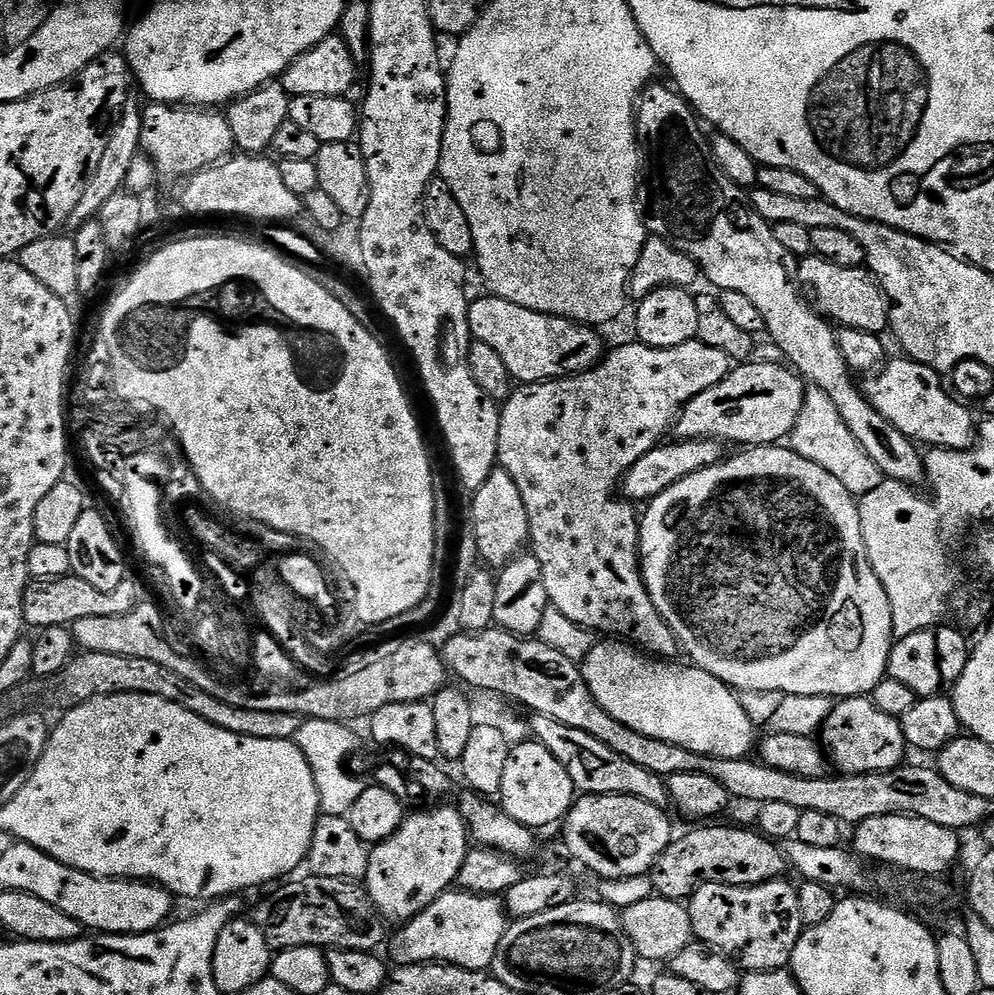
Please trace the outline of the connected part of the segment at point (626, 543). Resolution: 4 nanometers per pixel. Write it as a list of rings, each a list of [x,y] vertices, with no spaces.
[[[698,339],[669,348],[631,343],[620,344],[613,352],[611,349],[589,372],[513,387],[500,408],[498,464],[514,478],[514,486],[518,486],[522,502],[526,502],[530,552],[542,562],[549,605],[562,610],[578,626],[619,638],[653,657],[672,658],[681,651],[680,641],[658,614],[644,584],[640,570],[640,516],[627,499],[618,495],[618,489],[630,466],[642,454],[650,454],[667,437],[664,435],[673,431],[680,411],[694,397],[728,376],[734,361],[722,350]]]

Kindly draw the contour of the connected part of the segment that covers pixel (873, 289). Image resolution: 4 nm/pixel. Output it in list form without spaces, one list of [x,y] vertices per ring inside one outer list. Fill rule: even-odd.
[[[813,254],[799,261],[798,279],[809,293],[812,291],[816,295],[814,304],[820,315],[835,322],[840,328],[853,328],[877,334],[889,331],[892,306],[879,280],[867,267],[834,266],[834,262],[826,262],[821,256]]]

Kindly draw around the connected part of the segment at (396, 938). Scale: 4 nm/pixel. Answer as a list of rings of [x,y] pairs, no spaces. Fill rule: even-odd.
[[[449,890],[443,892],[426,910],[407,921],[387,941],[387,955],[391,963],[451,964],[471,972],[491,969],[492,959],[498,954],[498,946],[504,937],[504,929],[510,923],[504,901],[498,896],[479,896],[473,892]]]

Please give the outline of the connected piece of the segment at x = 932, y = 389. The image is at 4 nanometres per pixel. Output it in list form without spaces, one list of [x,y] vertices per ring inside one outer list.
[[[889,359],[879,371],[865,379],[868,381],[863,381],[862,391],[874,408],[917,445],[959,449],[972,447],[978,439],[978,424],[972,421],[968,404],[940,385],[941,373],[914,359],[899,359]]]

